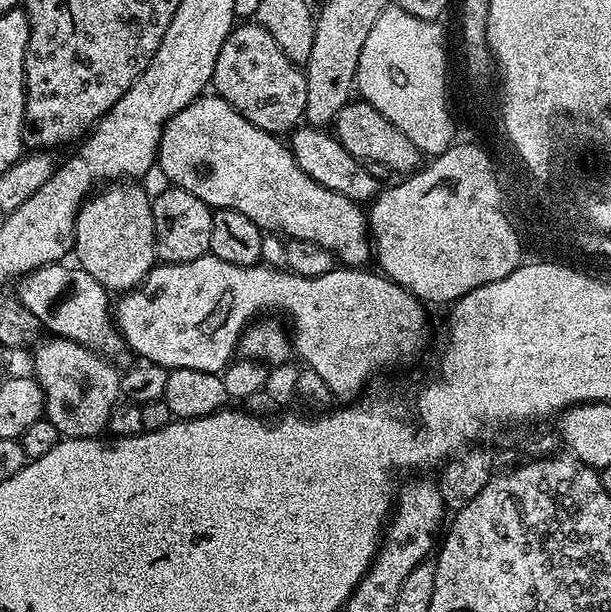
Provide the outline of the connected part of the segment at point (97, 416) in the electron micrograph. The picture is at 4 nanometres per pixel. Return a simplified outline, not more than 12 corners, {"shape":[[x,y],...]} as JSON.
{"shape":[[50,335],[31,372],[62,438],[92,440],[122,399],[116,363]]}

